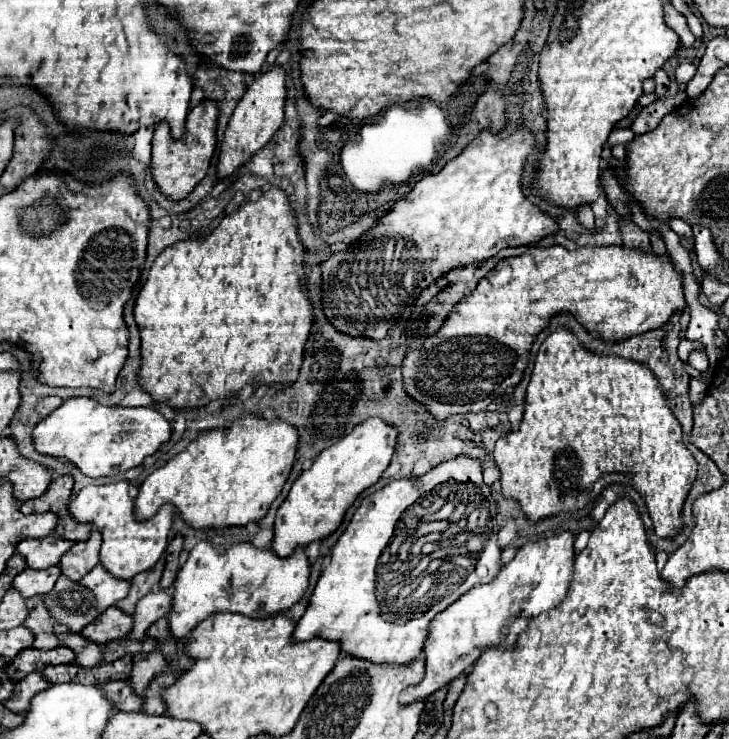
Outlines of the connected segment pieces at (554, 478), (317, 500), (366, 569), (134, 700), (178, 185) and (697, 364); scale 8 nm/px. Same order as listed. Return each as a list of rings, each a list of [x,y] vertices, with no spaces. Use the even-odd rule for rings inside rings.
[[[560,327],[556,333],[552,333],[540,345],[540,351],[538,351],[538,357],[536,357],[536,363],[534,363],[534,369],[532,369],[530,385],[528,385],[528,391],[526,391],[526,407],[524,407],[524,419],[520,423],[520,429],[518,429],[518,433],[508,433],[508,435],[504,435],[504,437],[500,437],[496,441],[494,459],[496,459],[496,465],[502,471],[502,479],[500,479],[502,495],[508,497],[508,499],[514,499],[520,505],[524,517],[530,523],[538,523],[538,521],[542,521],[546,517],[554,517],[554,515],[560,515],[560,513],[580,513],[580,511],[586,511],[594,501],[600,499],[604,487],[608,487],[613,483],[619,483],[624,486],[632,485],[642,495],[642,499],[644,499],[644,503],[648,507],[648,515],[650,515],[650,519],[654,523],[654,533],[658,537],[668,537],[668,539],[676,537],[684,529],[682,507],[684,507],[688,491],[690,491],[690,487],[692,487],[692,483],[696,479],[696,459],[684,447],[682,427],[680,427],[678,419],[672,415],[670,407],[666,405],[662,387],[660,387],[658,379],[654,379],[650,369],[646,365],[628,361],[624,357],[598,357],[598,355],[586,351],[578,343],[578,339],[568,329],[564,329],[564,327]]]
[[[372,417],[356,425],[344,439],[324,449],[312,467],[294,481],[286,501],[280,505],[270,549],[278,557],[286,557],[290,551],[294,551],[294,547],[308,547],[312,541],[332,535],[340,527],[346,511],[352,507],[358,495],[372,487],[390,465],[396,437],[398,431],[394,427],[378,417]]]
[[[466,457],[446,461],[430,469],[426,475],[422,475],[422,479],[398,479],[388,483],[384,489],[368,495],[354,513],[354,519],[348,525],[348,529],[332,547],[330,565],[322,571],[316,589],[310,597],[310,605],[306,607],[306,613],[296,623],[296,629],[292,633],[294,643],[306,641],[306,637],[322,637],[328,641],[338,641],[340,649],[352,657],[366,659],[370,663],[388,663],[388,665],[406,665],[422,655],[422,645],[430,621],[448,605],[452,605],[458,599],[458,595],[466,593],[470,587],[490,583],[500,571],[500,549],[496,545],[496,539],[488,539],[484,549],[476,557],[476,567],[472,567],[468,573],[470,579],[466,579],[466,583],[462,583],[462,587],[458,587],[454,595],[436,601],[434,605],[430,605],[430,609],[424,615],[410,621],[398,621],[396,619],[398,615],[380,613],[380,601],[376,597],[376,563],[382,549],[388,545],[400,515],[418,499],[434,491],[438,485],[446,483],[464,483],[464,485],[470,483],[478,487],[480,495],[488,501],[490,509],[496,509],[490,489],[482,483],[480,463],[476,459],[466,459]]]
[[[110,681],[102,687],[106,695],[110,695],[110,703],[114,703],[114,709],[118,711],[140,711],[142,707],[142,697],[138,697],[128,681]]]
[[[202,101],[188,113],[184,135],[178,141],[172,139],[166,123],[158,123],[154,127],[150,171],[152,171],[152,179],[156,181],[158,189],[166,197],[180,201],[180,199],[188,197],[194,191],[194,187],[206,177],[206,171],[210,167],[210,159],[212,159],[214,149],[216,149],[216,117],[218,117],[216,103]]]
[[[692,351],[690,357],[688,357],[688,365],[692,365],[694,369],[706,373],[708,371],[708,361],[706,361],[706,353],[704,351]]]

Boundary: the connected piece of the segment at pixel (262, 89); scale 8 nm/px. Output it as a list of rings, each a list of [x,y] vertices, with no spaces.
[[[272,67],[268,73],[258,75],[256,81],[246,89],[246,93],[240,99],[236,111],[232,113],[230,123],[224,133],[224,141],[222,141],[218,165],[216,165],[218,181],[232,179],[232,175],[240,167],[244,167],[256,151],[260,151],[262,147],[266,147],[272,141],[274,133],[284,123],[284,101],[286,101],[286,83],[284,83],[282,67]]]

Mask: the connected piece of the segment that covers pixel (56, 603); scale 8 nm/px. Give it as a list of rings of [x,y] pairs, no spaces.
[[[64,575],[58,577],[54,589],[42,599],[50,615],[58,623],[70,627],[70,631],[82,631],[98,617],[94,593]]]

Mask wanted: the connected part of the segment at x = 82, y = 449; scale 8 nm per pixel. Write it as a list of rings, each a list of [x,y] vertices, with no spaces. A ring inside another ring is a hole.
[[[74,397],[64,401],[58,409],[54,409],[48,417],[44,417],[32,431],[34,447],[42,455],[52,455],[70,461],[76,465],[86,477],[112,477],[116,473],[124,473],[132,467],[142,465],[148,455],[154,455],[162,443],[170,439],[170,423],[154,409],[154,407],[104,407],[88,397]]]

